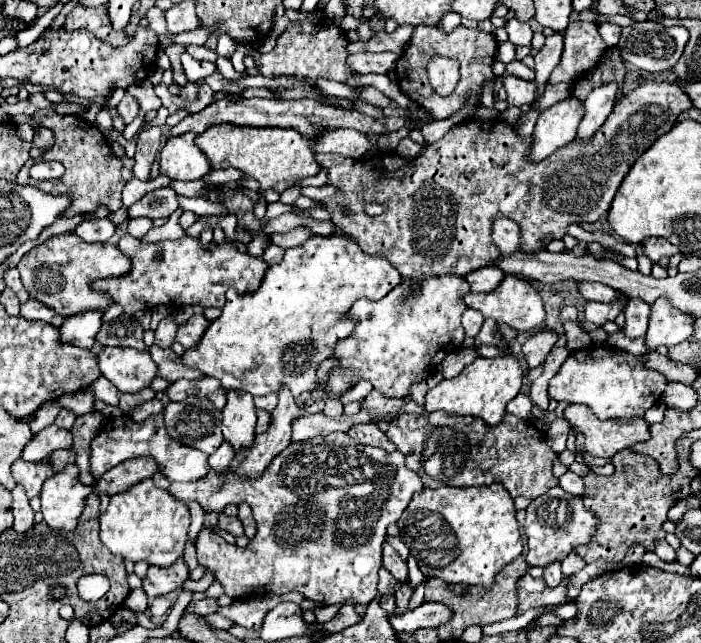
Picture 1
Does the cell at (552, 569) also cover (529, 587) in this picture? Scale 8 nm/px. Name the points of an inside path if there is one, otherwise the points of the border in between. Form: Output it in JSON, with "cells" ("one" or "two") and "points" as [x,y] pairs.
{"cells":"two","points":[[543,577],[548,587],[556,588],[562,582],[563,576]]}

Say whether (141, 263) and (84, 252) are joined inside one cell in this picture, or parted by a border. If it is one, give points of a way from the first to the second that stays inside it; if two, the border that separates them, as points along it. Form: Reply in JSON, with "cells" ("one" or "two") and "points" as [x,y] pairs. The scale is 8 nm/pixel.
{"cells":"two","points":[[93,282],[105,278],[120,277],[120,275],[125,275],[130,271],[131,259],[125,256],[118,249],[118,246]]}

